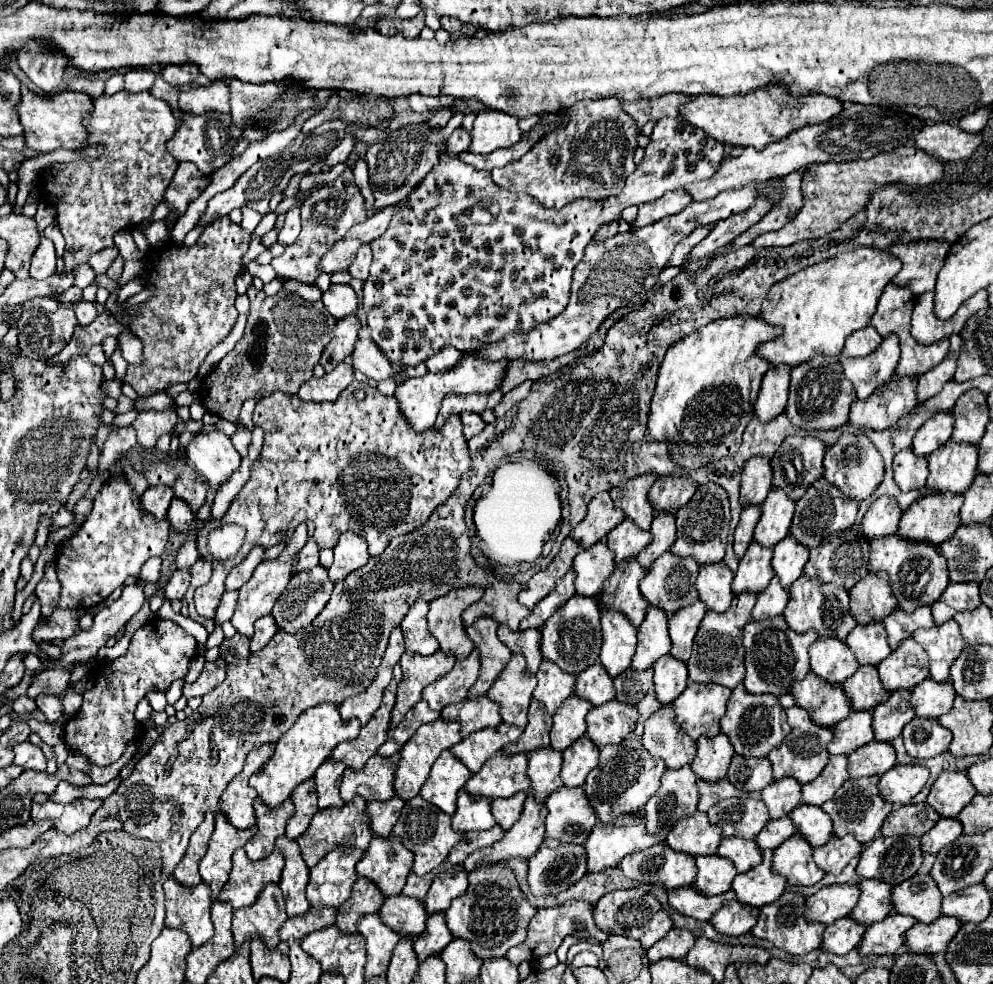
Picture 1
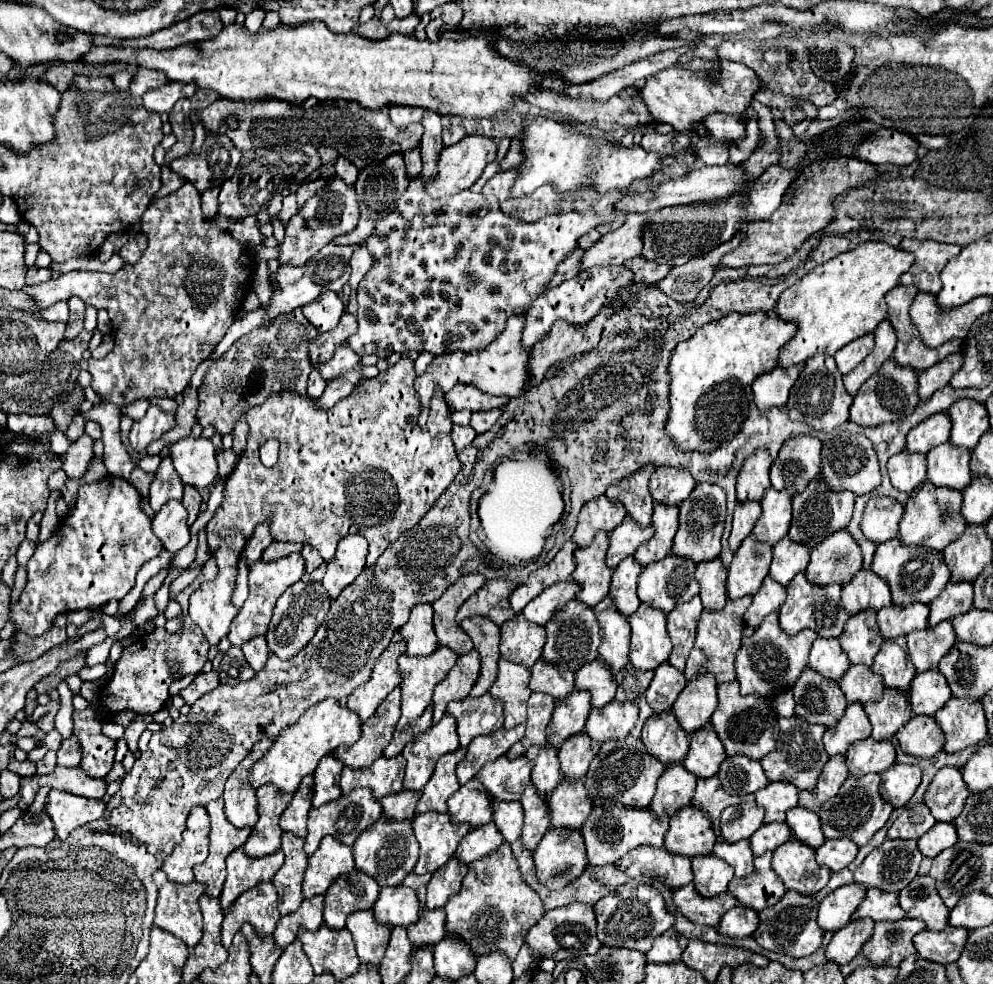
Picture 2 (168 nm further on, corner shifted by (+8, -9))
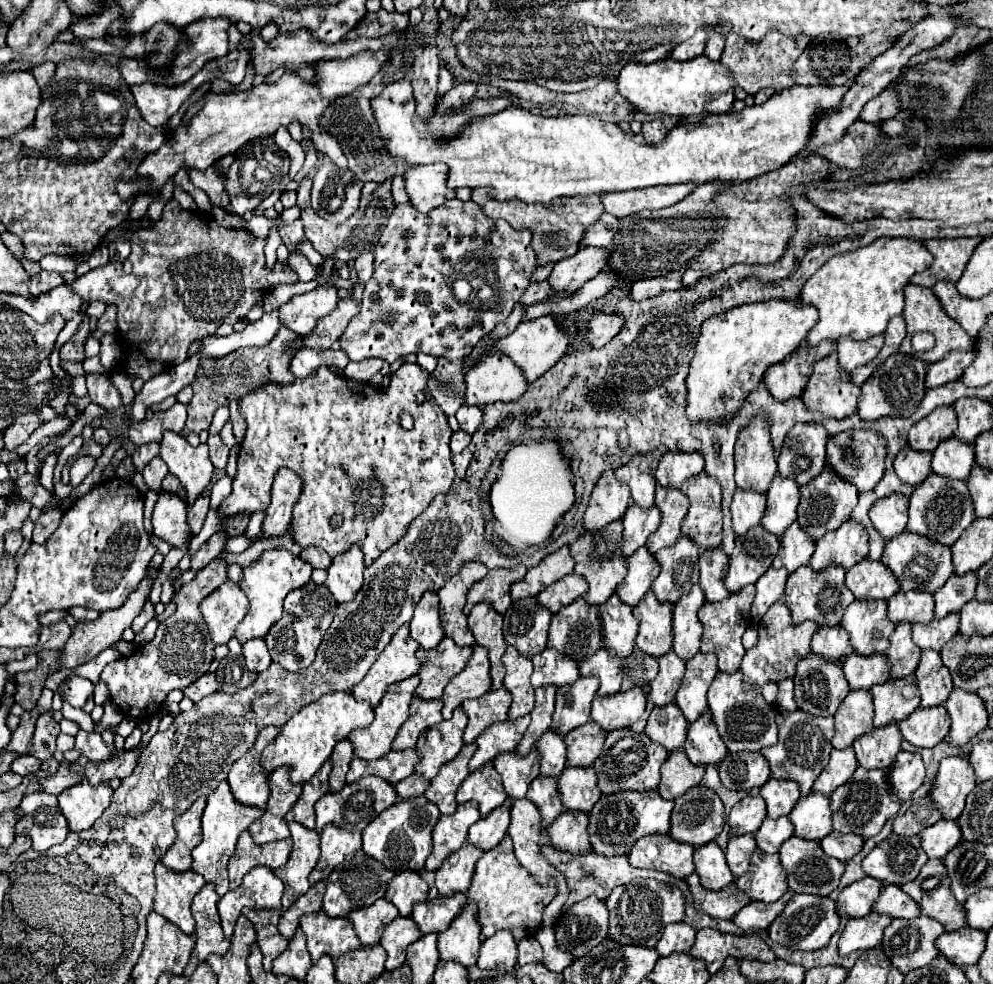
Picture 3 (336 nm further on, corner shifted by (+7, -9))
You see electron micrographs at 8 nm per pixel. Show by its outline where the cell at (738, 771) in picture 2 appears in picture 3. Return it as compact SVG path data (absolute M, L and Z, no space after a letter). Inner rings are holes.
M728 753L718 769L722 785L734 791L752 791L762 787L770 779L770 769L762 753Z

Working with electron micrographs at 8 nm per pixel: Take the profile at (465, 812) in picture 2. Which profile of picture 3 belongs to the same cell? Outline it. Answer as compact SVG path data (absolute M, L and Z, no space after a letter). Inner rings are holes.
M486 763L478 771L470 773L462 787L456 793L456 803L462 805L466 801L476 801L480 807L480 815L486 817L496 807L500 807L506 801L506 793L502 789L502 781L492 767L492 763Z

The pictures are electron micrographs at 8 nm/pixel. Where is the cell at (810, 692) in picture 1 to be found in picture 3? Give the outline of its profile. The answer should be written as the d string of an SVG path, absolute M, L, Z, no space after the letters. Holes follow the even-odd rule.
M814 653L798 663L794 685L796 705L810 715L822 717L832 717L850 693L842 665L828 663Z

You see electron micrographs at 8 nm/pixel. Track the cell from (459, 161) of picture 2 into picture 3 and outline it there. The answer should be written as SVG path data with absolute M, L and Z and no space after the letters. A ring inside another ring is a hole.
M444 163L410 167L404 177L410 201L422 213L428 213L430 209L440 207L448 199L456 197L456 189L450 189L446 185L448 167Z

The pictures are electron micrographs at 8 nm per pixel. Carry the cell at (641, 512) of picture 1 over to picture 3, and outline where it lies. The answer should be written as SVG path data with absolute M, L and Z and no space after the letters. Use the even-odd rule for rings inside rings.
M658 447L652 453L638 453L632 457L630 463L614 471L616 479L630 487L634 503L642 509L654 507L654 489L656 489L654 471L662 453L664 453L662 447Z

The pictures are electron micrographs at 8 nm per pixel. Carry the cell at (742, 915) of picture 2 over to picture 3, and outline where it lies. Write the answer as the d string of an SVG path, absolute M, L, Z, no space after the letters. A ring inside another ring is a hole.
M786 893L776 903L758 903L758 901L752 901L746 907L742 907L732 917L732 921L734 921L734 925L738 925L744 931L760 931L760 929L766 929L774 921L774 917L784 909L784 903L788 899L790 899L790 893Z

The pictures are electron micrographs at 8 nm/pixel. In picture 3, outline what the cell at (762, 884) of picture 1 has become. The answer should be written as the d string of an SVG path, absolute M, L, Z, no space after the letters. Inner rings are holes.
M758 849L750 859L750 869L736 879L736 887L742 889L752 901L778 901L788 891L780 857Z

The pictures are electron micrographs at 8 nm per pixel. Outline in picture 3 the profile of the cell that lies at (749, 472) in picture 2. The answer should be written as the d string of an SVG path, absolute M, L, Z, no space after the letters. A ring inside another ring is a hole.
M762 415L752 417L748 429L742 429L734 451L736 485L766 493L776 475L776 457L772 451L768 421Z

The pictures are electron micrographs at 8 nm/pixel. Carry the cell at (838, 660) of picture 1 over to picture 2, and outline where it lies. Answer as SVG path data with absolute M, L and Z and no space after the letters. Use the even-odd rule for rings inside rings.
M817 637L809 655L809 667L817 669L829 679L839 679L845 669L849 669L849 657L841 649L839 639L821 639Z

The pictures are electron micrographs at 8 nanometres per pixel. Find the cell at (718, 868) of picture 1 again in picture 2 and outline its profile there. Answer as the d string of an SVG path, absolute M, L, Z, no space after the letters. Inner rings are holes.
M715 855L693 857L693 873L695 887L701 895L713 897L727 891L729 881L733 879L733 867Z

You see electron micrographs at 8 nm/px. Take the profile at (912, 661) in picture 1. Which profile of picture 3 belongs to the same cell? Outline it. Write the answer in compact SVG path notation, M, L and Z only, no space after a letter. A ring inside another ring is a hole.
M900 623L896 625L896 631L890 637L890 647L884 653L886 659L892 663L890 677L892 679L904 679L914 673L918 667L922 649L912 641L912 625Z

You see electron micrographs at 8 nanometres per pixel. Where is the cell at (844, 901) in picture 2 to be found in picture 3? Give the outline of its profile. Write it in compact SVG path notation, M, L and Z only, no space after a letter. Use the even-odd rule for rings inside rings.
M864 877L848 887L844 887L836 899L836 909L840 917L864 917L856 913L870 913L874 899L878 899L882 881Z

